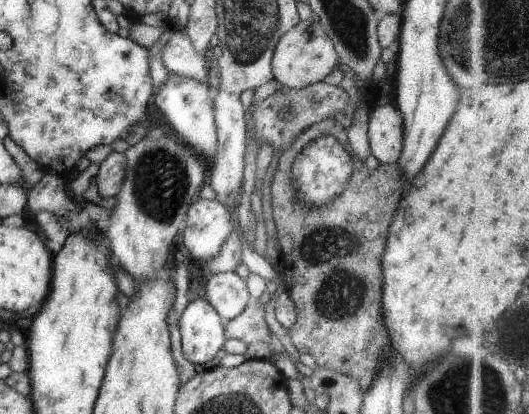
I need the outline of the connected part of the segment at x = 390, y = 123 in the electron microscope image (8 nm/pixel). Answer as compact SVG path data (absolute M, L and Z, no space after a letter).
M392 102L371 110L368 126L370 152L380 164L398 162L404 147L403 125L402 114Z

